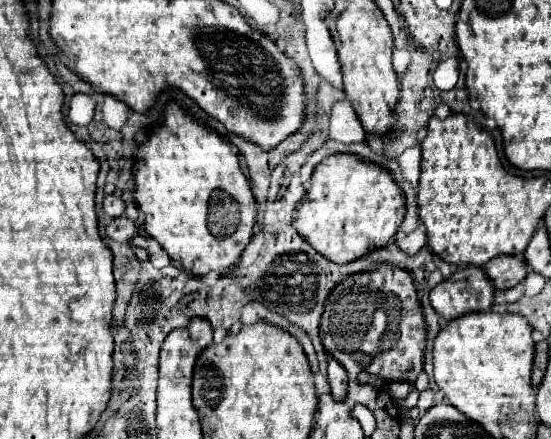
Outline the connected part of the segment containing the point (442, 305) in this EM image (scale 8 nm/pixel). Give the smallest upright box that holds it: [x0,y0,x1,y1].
[430,267,494,319]

